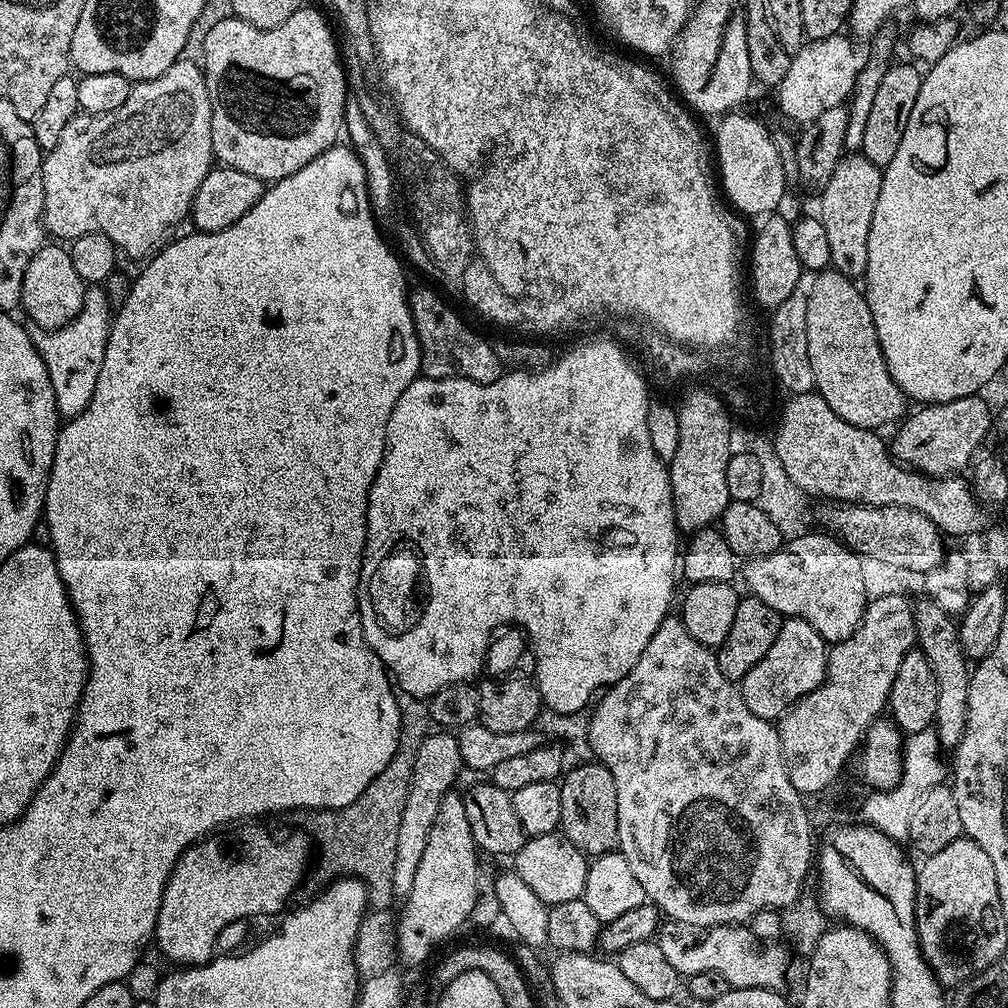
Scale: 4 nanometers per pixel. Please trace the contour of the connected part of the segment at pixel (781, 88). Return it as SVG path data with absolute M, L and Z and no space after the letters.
M837 34L821 40L808 40L794 54L794 62L790 62L790 70L786 70L786 78L775 89L776 100L780 103L780 112L797 126L814 122L826 110L841 107L851 97L855 78L860 70L861 61L852 49L850 41L844 34Z

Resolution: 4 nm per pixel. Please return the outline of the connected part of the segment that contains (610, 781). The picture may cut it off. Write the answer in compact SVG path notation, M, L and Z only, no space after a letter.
M591 763L580 764L577 768L569 767L559 781L560 793L562 794L562 818L560 819L559 831L566 838L570 838L570 842L574 842L574 846L578 846L578 850L582 850L585 856L595 858L606 852L611 852L617 847L618 790L614 786L614 774L610 774L610 770L606 770L604 764Z

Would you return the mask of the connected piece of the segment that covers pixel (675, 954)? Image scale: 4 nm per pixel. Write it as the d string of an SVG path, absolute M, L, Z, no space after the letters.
M668 920L661 923L658 929L658 943L662 946L662 955L668 959L670 966L674 966L674 970L680 972L681 977L687 978L699 972L717 972L718 974L722 974L722 978L726 978L726 982L733 988L771 988L773 990L780 990L785 987L783 984L784 979L788 976L788 952L783 948L782 945L784 944L762 941L744 924L719 924L713 928L703 928L702 926L694 926L693 924L683 924L677 920Z

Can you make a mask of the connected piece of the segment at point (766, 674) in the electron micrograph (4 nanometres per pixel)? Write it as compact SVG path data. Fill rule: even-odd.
M785 619L778 630L778 638L774 638L774 646L766 650L766 658L738 682L742 698L746 706L750 706L750 714L758 714L763 720L779 721L789 708L822 683L827 674L829 649L810 622Z

